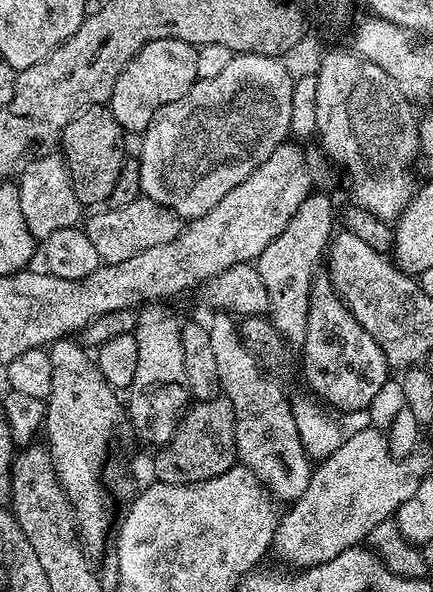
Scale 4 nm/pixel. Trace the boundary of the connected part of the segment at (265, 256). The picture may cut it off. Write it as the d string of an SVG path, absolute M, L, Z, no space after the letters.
M313 194L307 196L298 206L294 218L286 222L286 230L262 250L255 260L262 286L268 291L268 312L270 323L285 341L303 341L306 330L308 303L310 302L312 281L317 275L316 263L321 263L326 249L334 236L332 230L332 200L328 196Z

